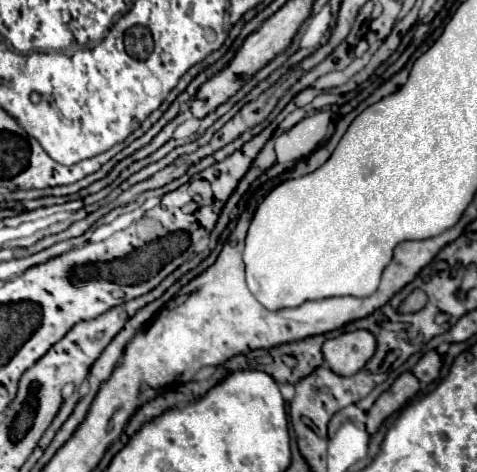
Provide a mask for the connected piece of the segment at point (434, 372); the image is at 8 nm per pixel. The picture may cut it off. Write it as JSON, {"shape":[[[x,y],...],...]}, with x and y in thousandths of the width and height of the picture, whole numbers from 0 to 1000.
{"shape":[[[897,744],[864,782],[881,811],[906,811],[922,786],[922,752],[914,744]]]}

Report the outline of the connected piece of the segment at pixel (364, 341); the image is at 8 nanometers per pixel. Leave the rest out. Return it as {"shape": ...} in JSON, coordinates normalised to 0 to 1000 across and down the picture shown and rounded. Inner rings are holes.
{"shape":[[[771,701],[717,706],[713,714],[688,718],[675,731],[679,765],[700,790],[713,790],[717,799],[751,790],[784,744],[788,744],[788,718]]]}

